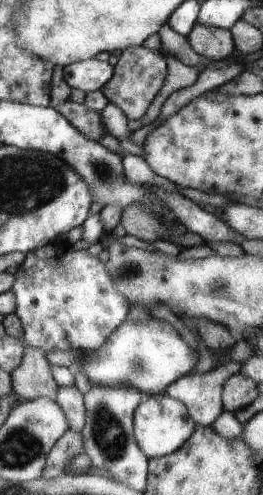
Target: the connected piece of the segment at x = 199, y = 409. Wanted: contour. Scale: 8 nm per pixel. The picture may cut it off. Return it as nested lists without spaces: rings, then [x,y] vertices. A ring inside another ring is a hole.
[[[237,361],[225,362],[204,373],[187,373],[165,388],[164,393],[184,403],[192,421],[197,425],[210,425],[224,410],[223,386],[235,374],[239,374]]]

